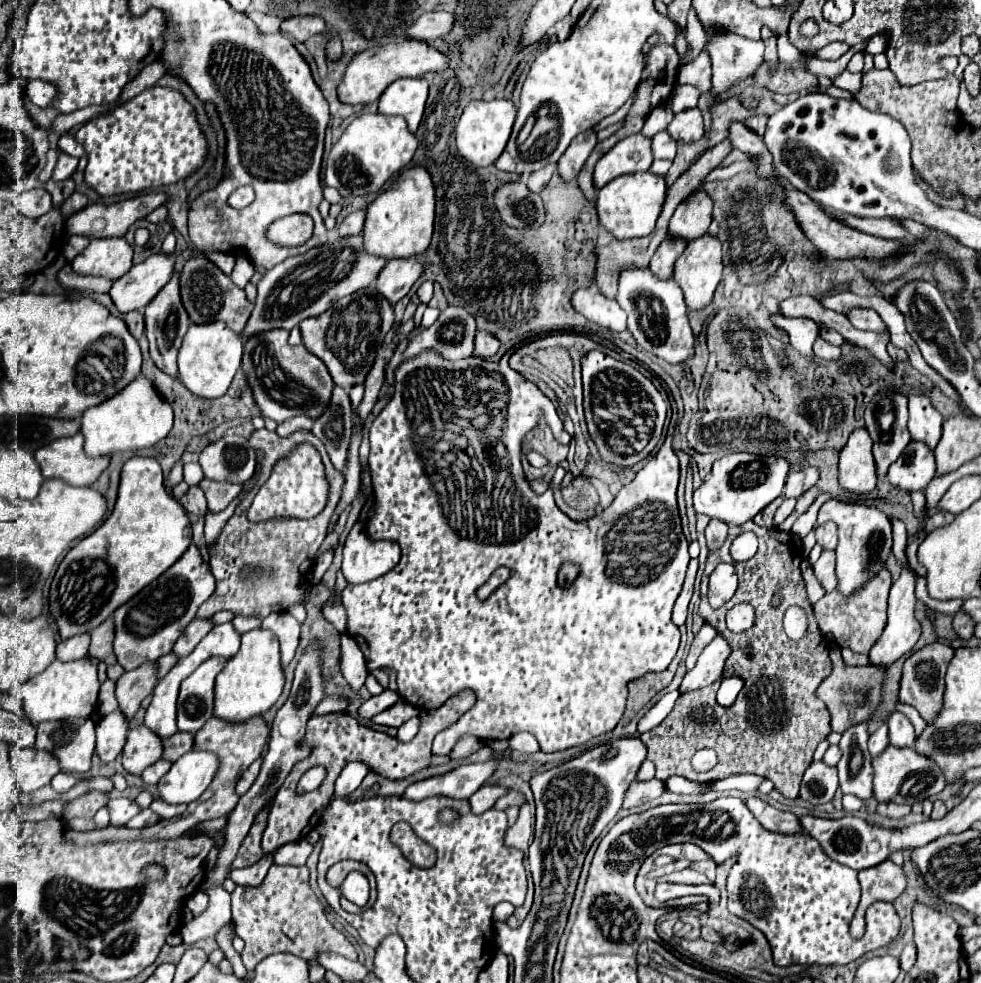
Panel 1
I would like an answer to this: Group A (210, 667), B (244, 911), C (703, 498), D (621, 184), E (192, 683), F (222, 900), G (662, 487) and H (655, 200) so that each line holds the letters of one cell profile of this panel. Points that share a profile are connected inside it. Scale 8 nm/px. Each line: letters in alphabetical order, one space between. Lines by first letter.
A E
B
C
D H
F
G

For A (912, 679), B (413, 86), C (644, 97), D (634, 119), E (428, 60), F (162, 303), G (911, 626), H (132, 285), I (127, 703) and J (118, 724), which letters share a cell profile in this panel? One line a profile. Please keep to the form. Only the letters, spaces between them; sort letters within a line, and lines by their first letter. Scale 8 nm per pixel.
A
B
C D
E
F
G
H
I
J

